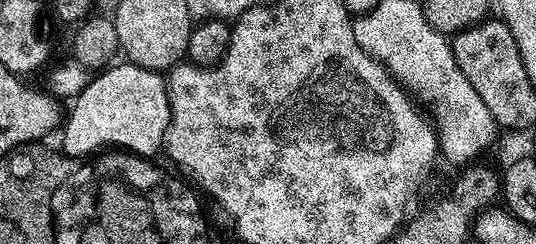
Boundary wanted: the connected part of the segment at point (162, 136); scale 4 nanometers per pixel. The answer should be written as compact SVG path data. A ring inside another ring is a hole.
M113 63L91 78L87 87L71 102L72 115L67 116L62 127L64 133L63 152L73 159L83 153L92 153L99 145L119 147L137 155L156 155L161 152L168 135L168 124L172 122L172 107L168 102L168 86L165 78L155 69L143 69L131 63Z

